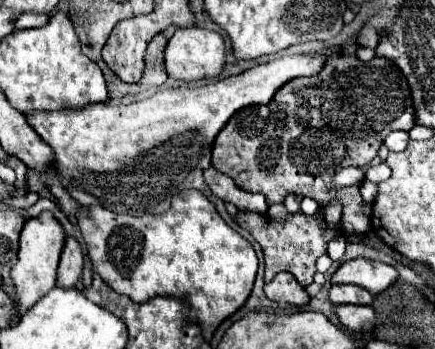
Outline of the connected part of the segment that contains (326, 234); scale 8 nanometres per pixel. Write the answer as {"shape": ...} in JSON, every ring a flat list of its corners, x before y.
{"shape":[[330,202,328,206,324,206,318,214,314,214,312,218,308,218,306,214,290,214,286,220,270,220,266,216,260,214,252,214,252,212,238,212,236,222,248,230,254,240,262,246,264,252,264,264,266,264,266,276,264,280,270,282,278,272,290,272,294,274,294,278,300,282,300,286,310,286,312,284,312,276,316,272,316,258,326,254,326,246,328,242,340,234,340,204,338,202]]}

